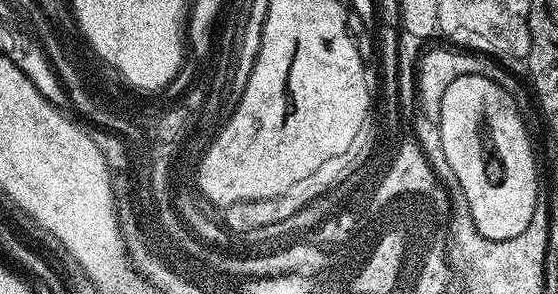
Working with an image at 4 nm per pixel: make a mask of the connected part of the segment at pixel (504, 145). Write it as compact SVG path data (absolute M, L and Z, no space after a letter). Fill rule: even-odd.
M459 76L443 92L441 143L447 161L463 188L475 228L487 240L519 236L535 216L537 158L529 139L526 119L517 109L516 97L483 76Z

